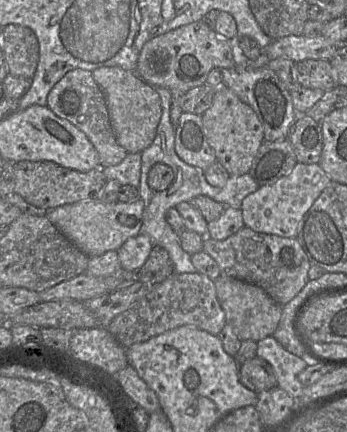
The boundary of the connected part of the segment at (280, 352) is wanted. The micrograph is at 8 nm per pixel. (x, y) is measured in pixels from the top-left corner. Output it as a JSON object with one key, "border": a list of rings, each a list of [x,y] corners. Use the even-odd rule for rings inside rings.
{"border":[[[272,335],[257,342],[256,352],[258,357],[272,366],[278,387],[296,401],[299,400],[304,385],[298,379],[298,374],[309,364],[305,356],[290,353]]]}

